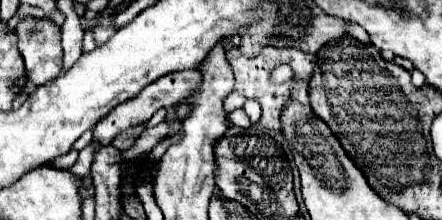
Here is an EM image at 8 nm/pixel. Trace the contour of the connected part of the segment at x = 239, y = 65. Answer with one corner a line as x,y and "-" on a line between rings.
233,47
231,51
227,51
227,61
229,61
229,65
233,67
233,73
235,73
235,87
233,87
233,91
225,99
225,109
227,111
241,109
247,99
255,99
261,105
261,125
267,127
267,129
279,131
279,115
283,111
283,103
287,103
287,99
291,99
291,85
293,85
293,81
287,81
287,83
279,83
277,85
277,83
271,83
269,81
269,75
271,75
271,71
277,65
287,63
289,67
293,67
293,73
295,73
293,77
297,77
299,81
309,81
311,79
313,65
315,65
315,55
303,53
303,51
293,49
293,47
291,49
267,47
267,51
263,51
259,57
247,59
237,47

